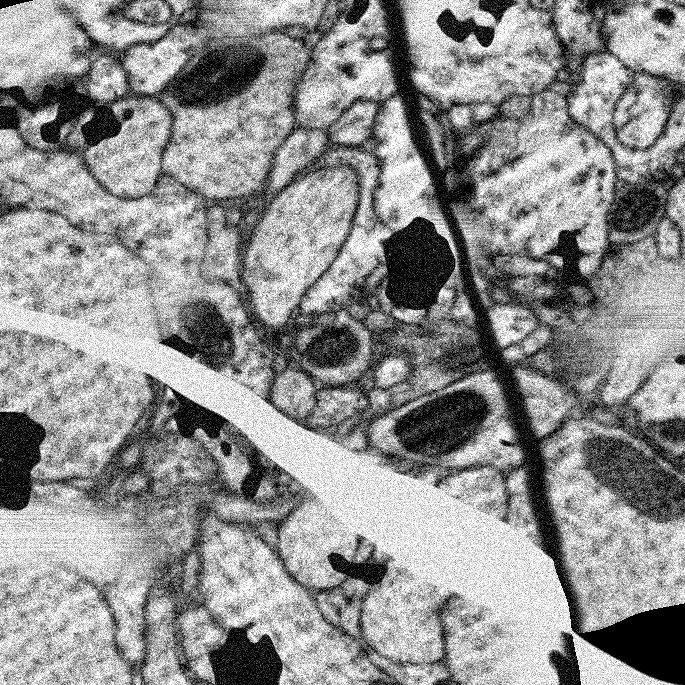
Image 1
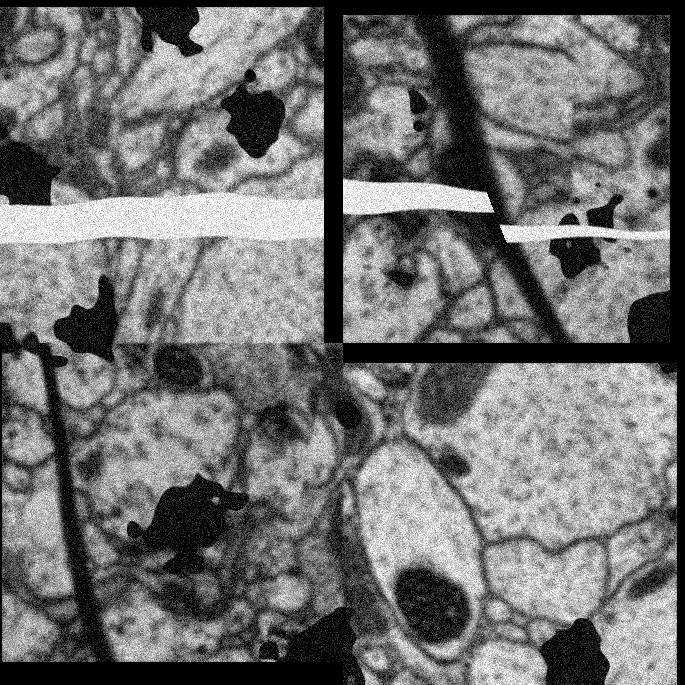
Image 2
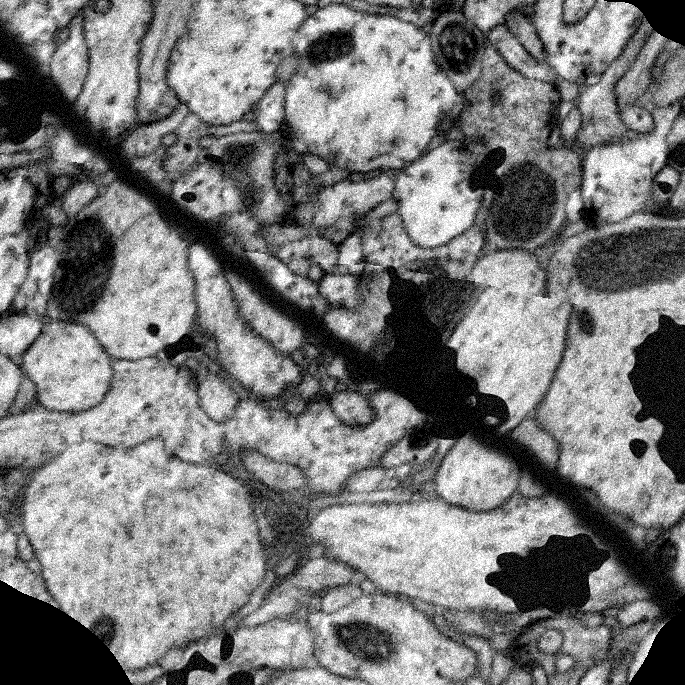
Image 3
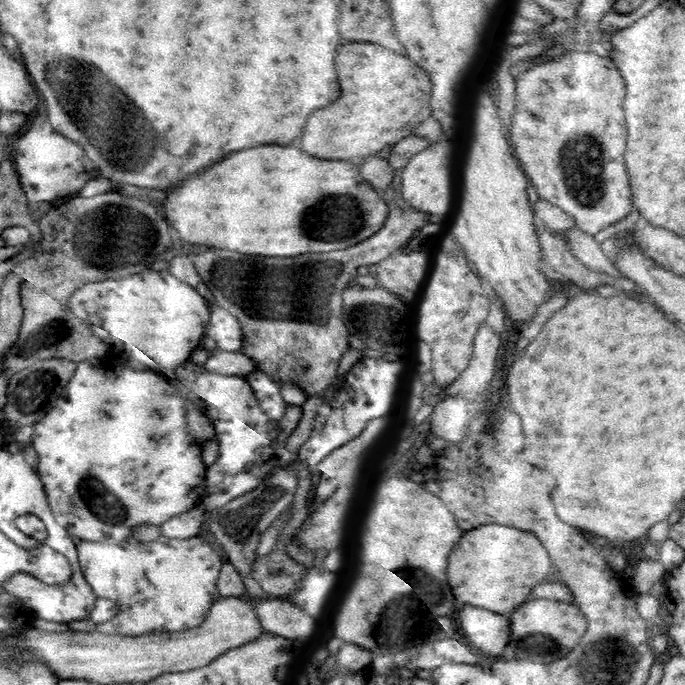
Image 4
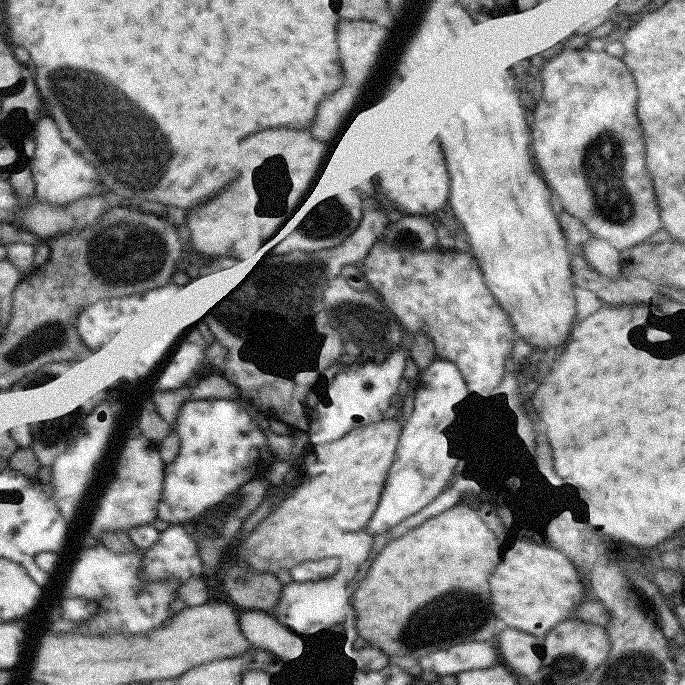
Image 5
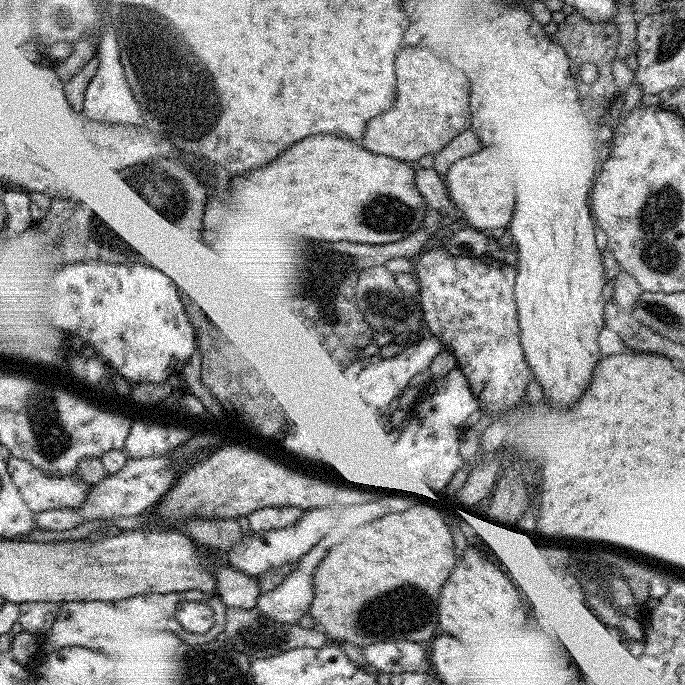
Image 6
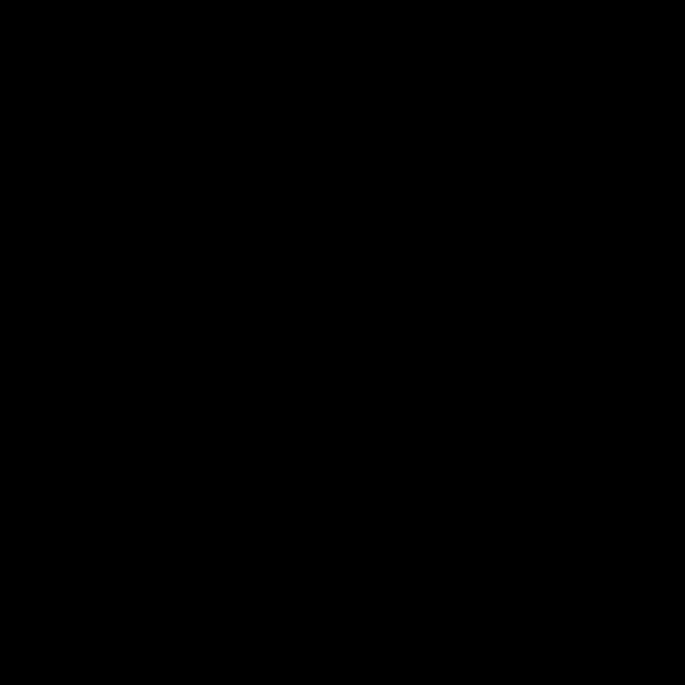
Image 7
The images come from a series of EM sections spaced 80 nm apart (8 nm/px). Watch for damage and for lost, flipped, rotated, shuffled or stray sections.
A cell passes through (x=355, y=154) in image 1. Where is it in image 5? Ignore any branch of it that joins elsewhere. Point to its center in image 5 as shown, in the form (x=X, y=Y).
(x=362, y=394)

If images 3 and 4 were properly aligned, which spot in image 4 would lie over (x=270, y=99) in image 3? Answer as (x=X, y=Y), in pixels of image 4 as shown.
(x=174, y=527)

